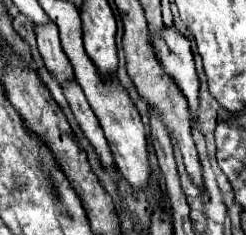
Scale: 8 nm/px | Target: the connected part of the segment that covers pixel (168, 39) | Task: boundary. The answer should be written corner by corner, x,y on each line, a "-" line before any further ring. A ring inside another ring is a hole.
175,26
163,30
163,38
155,38
153,46
165,74
175,82
189,102
189,112
199,118
199,78
191,54
189,40
183,38

